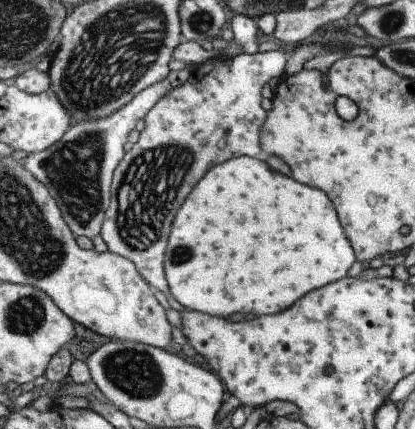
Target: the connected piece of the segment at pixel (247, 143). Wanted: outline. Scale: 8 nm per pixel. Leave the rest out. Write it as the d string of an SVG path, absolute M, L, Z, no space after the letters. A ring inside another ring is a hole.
M271 50L254 54L239 54L227 60L215 55L202 64L197 64L192 76L181 87L168 93L144 119L145 127L139 139L132 145L131 151L125 154L121 165L114 173L112 183L111 209L107 211L101 237L108 243L114 254L129 258L140 270L140 274L150 283L151 288L160 290L169 307L177 312L185 309L170 293L168 276L165 271L168 243L177 211L181 209L187 195L195 189L197 181L214 165L228 159L249 156L262 157L260 148L260 125L264 124L265 110L259 107L259 89L269 79L279 77L285 67L287 51Z

